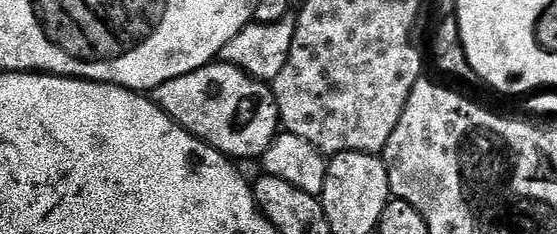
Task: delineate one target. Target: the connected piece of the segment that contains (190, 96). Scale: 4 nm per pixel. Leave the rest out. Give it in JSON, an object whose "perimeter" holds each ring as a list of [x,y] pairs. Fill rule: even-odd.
{"perimeter":[[[227,63],[203,65],[198,71],[162,83],[151,90],[157,107],[166,111],[190,135],[229,159],[263,158],[281,128],[276,97],[265,82]]]}

